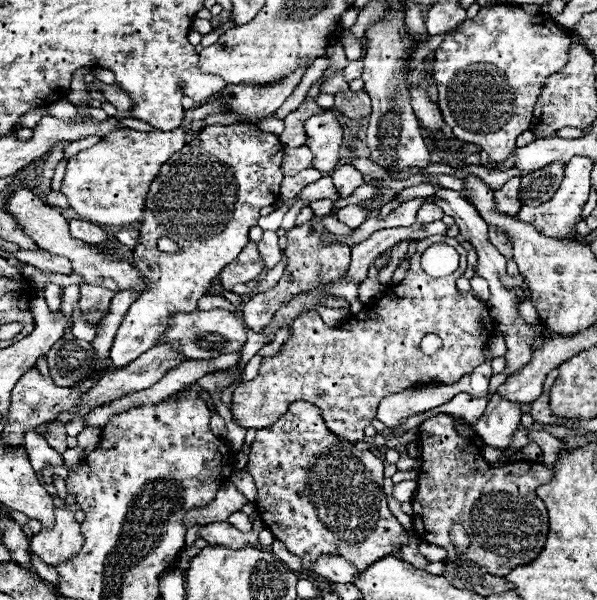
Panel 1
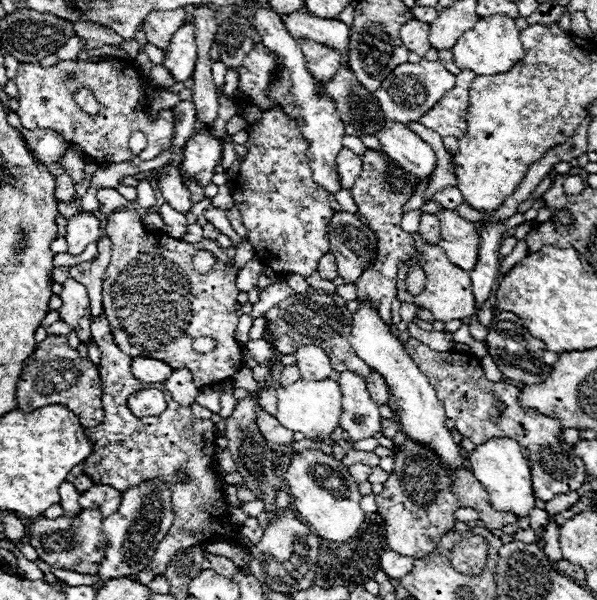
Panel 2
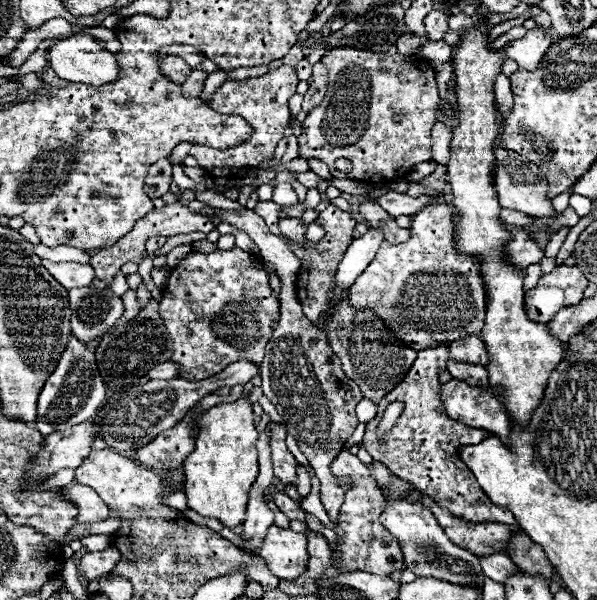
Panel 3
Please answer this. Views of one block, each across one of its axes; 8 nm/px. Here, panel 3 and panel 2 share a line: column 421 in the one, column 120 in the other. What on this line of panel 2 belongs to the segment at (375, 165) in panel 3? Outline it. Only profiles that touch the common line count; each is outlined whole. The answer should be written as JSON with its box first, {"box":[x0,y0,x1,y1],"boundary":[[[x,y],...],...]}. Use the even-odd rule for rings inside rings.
{"box":[14,58,174,164],"boundary":[[[112,58],[112,60],[100,60],[100,62],[66,60],[66,62],[58,62],[54,66],[48,66],[48,68],[40,66],[40,64],[20,64],[14,82],[18,86],[18,104],[20,104],[16,114],[20,116],[22,126],[28,130],[52,128],[52,130],[60,132],[68,144],[78,146],[84,152],[84,156],[92,158],[96,164],[118,164],[118,162],[130,162],[132,158],[136,158],[128,148],[128,138],[134,130],[144,132],[148,138],[148,146],[138,154],[140,160],[152,160],[172,146],[172,138],[174,138],[174,112],[172,110],[160,112],[160,116],[156,120],[146,110],[134,110],[144,94],[144,90],[142,90],[144,76],[134,66],[132,60],[126,60],[126,58]],[[68,72],[74,72],[74,76],[76,76],[70,82],[64,80]],[[78,88],[90,88],[90,92],[94,92],[94,98],[98,100],[98,104],[102,104],[102,108],[96,116],[90,116],[88,112],[78,108],[78,104],[74,102],[74,92],[78,92]]]}

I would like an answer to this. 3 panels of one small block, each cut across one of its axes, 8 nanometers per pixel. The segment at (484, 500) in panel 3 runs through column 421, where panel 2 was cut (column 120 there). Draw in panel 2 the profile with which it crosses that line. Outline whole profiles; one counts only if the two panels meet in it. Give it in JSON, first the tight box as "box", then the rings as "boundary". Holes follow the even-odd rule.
{"box":[84,310,238,574],"boundary":[[[104,310],[98,316],[98,320],[92,320],[92,332],[94,332],[94,344],[100,348],[102,354],[100,380],[102,380],[104,422],[100,426],[86,428],[86,436],[94,440],[94,452],[84,460],[84,474],[90,476],[94,484],[108,484],[118,488],[120,492],[150,478],[164,480],[170,486],[174,524],[164,536],[164,540],[160,542],[160,546],[156,548],[156,554],[150,560],[150,570],[154,574],[164,574],[170,556],[174,556],[182,548],[206,544],[214,540],[238,540],[238,530],[228,520],[228,504],[224,502],[222,484],[212,466],[214,446],[216,446],[214,424],[210,420],[200,420],[192,416],[190,408],[182,408],[168,394],[166,394],[168,408],[160,416],[146,416],[146,418],[134,416],[126,406],[128,396],[148,388],[162,390],[164,386],[162,384],[148,386],[132,376],[132,366],[130,366],[132,358],[114,344]],[[180,470],[184,470],[188,476],[184,484],[180,484],[176,478]]]}

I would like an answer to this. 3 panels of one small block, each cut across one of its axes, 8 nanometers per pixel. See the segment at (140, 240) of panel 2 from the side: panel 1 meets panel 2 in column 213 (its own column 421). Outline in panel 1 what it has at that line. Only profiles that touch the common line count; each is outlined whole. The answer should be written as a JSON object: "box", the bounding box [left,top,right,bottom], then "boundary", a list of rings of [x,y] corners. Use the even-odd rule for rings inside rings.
{"box":[232,236,496,440],"boundary":[[[430,236],[424,240],[418,240],[416,254],[410,258],[410,268],[406,278],[400,284],[392,284],[386,288],[384,296],[374,302],[370,308],[374,310],[374,318],[362,316],[362,310],[354,314],[348,322],[332,328],[326,326],[318,312],[306,312],[304,316],[298,316],[292,322],[292,330],[288,340],[280,346],[276,356],[262,358],[258,376],[250,382],[242,382],[232,396],[232,414],[236,416],[236,422],[244,428],[256,428],[262,430],[270,424],[274,424],[284,412],[288,412],[288,406],[292,402],[310,402],[322,410],[322,416],[326,420],[326,426],[336,432],[342,440],[364,440],[364,428],[376,418],[376,410],[382,398],[402,392],[416,384],[454,384],[464,374],[470,374],[476,366],[486,362],[484,348],[488,344],[488,338],[494,334],[496,322],[488,312],[488,306],[476,298],[472,292],[462,292],[456,286],[456,280],[466,270],[466,250],[458,244],[456,238],[450,236]],[[430,244],[448,244],[456,248],[460,254],[460,266],[454,274],[446,278],[430,278],[420,268],[420,256],[424,248]],[[424,334],[436,334],[442,338],[442,348],[434,356],[426,356],[420,350],[420,340]]]}

